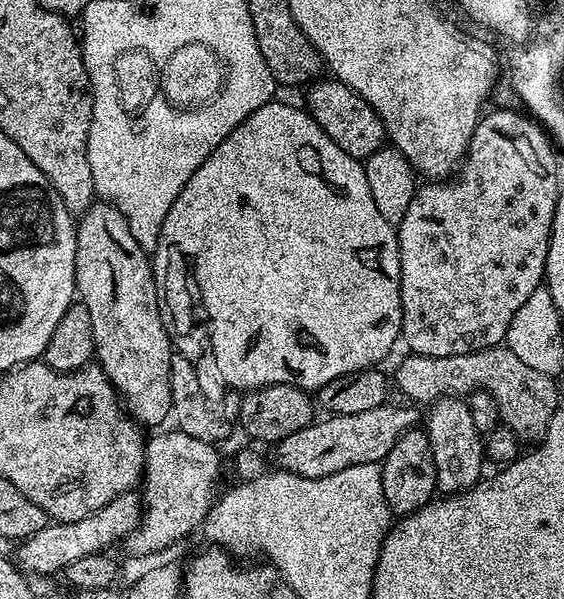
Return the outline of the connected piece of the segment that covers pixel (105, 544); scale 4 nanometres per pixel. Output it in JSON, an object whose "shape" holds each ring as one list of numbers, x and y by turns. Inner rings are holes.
{"shape":[[135,492,119,494,109,504,105,504,97,512,85,516,76,522,52,521,41,532,22,539,18,543,19,558,17,562,24,571,32,570,35,574,55,574,66,571,73,560,81,560,81,556,101,554,110,551,114,542,122,543,128,534,139,527,143,519,143,503]]}

